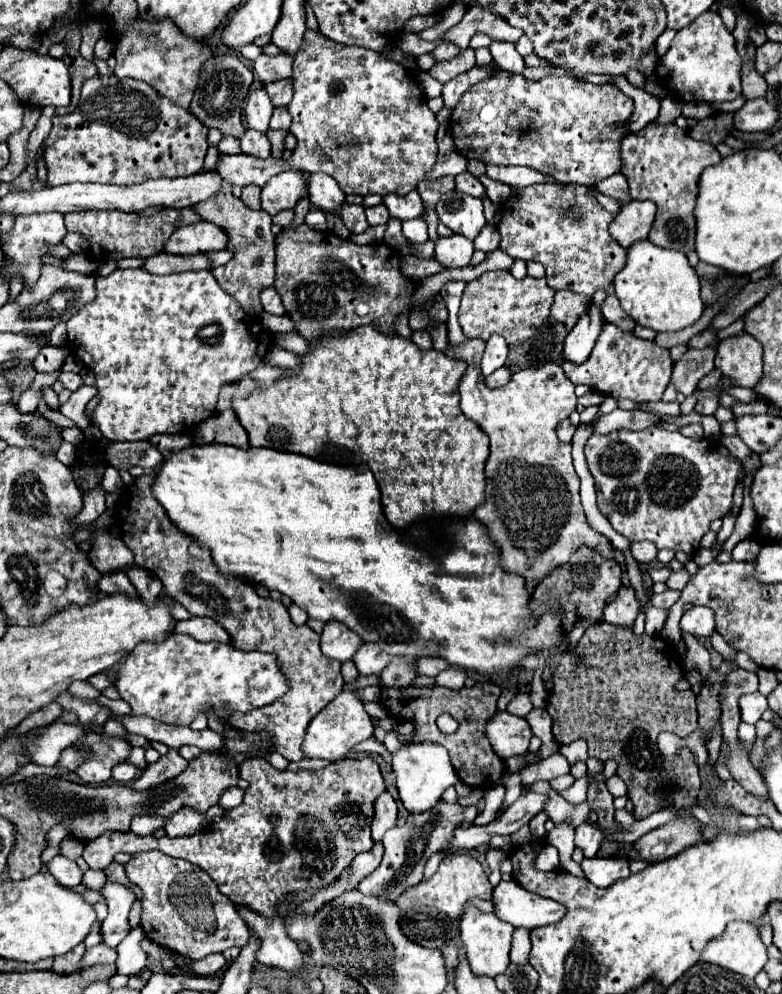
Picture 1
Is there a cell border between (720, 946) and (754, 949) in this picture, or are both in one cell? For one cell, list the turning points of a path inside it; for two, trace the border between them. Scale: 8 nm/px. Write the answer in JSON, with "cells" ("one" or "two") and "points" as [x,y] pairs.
{"cells":"one","points":[[737,946]]}

